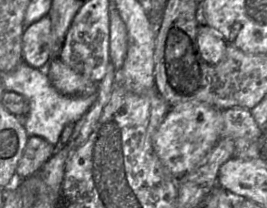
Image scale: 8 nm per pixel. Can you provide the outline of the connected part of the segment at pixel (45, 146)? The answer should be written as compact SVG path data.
M30 136L16 168L16 179L27 178L39 171L55 149L42 137Z

